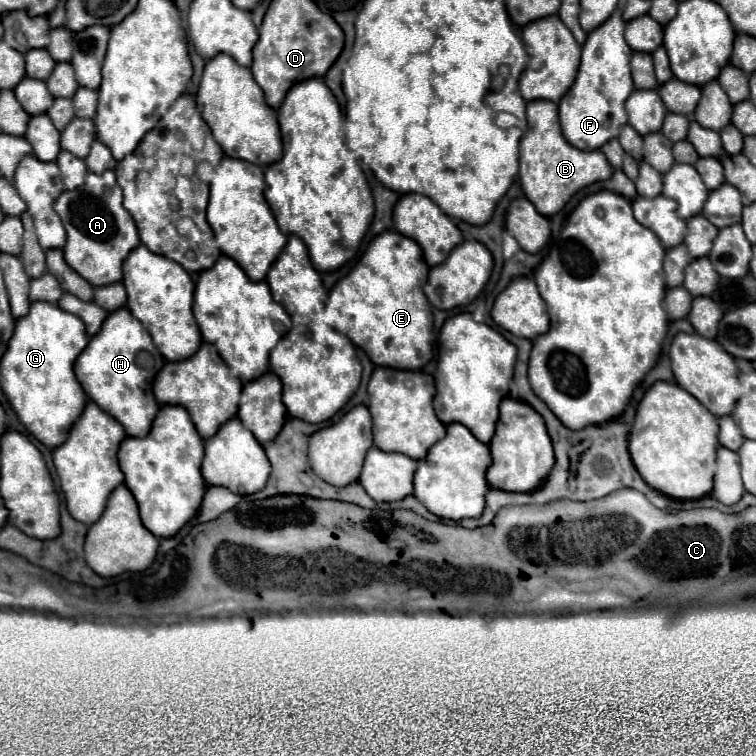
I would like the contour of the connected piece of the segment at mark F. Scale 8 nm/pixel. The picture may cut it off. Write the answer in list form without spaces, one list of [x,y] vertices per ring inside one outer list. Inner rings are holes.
[[[614,13],[610,21],[604,21],[594,33],[588,33],[586,43],[582,45],[582,63],[578,77],[568,93],[558,103],[560,127],[570,145],[582,151],[600,149],[606,141],[620,135],[620,127],[628,123],[624,103],[632,93],[630,77],[630,57],[632,49],[624,41],[624,27],[620,13]]]

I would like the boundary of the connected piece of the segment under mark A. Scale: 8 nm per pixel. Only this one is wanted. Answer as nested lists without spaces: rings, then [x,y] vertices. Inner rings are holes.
[[[88,173],[82,189],[62,191],[54,203],[54,211],[60,215],[68,235],[66,247],[62,249],[66,263],[94,287],[122,281],[122,263],[140,245],[140,239],[130,213],[122,205],[122,189],[116,173]]]

